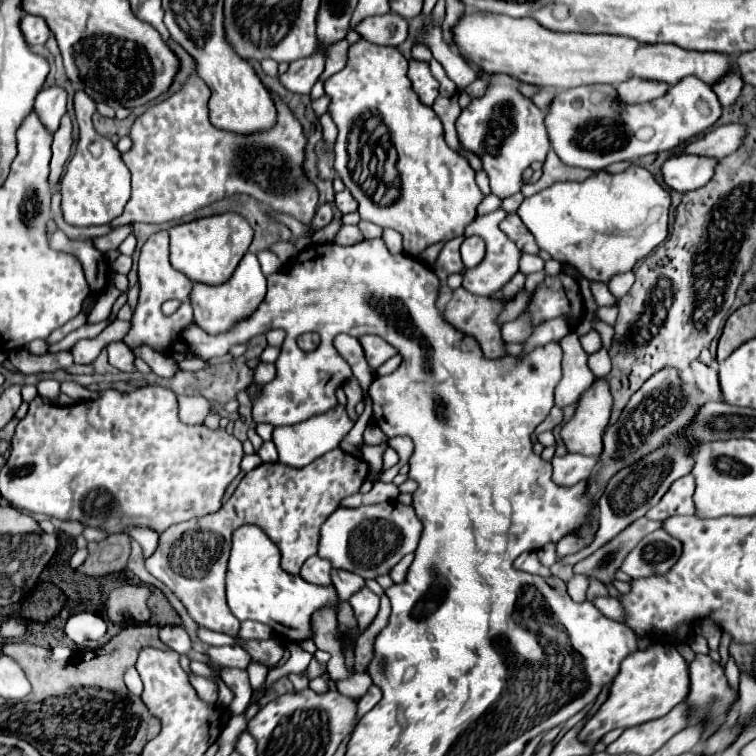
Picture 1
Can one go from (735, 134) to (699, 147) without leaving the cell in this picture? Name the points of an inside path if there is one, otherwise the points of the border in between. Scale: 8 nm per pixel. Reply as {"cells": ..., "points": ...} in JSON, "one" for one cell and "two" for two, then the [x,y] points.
{"cells":"one","points":[[717,135]]}

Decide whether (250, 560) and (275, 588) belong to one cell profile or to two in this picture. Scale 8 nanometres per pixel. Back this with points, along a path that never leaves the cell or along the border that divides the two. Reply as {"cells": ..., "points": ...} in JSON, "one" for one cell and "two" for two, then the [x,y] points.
{"cells":"one","points":[[259,572]]}

